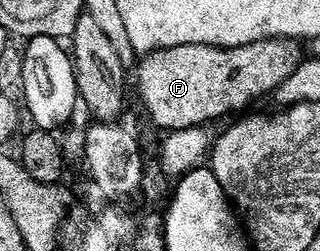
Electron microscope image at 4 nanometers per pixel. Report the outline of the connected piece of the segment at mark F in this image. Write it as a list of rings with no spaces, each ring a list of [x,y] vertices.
[[[271,37],[268,41],[255,41],[242,47],[220,49],[216,45],[179,45],[169,49],[155,49],[141,56],[136,69],[136,93],[148,112],[148,117],[163,131],[177,133],[183,129],[198,129],[211,126],[211,121],[228,117],[231,113],[243,114],[263,97],[271,98],[286,79],[299,68],[302,54],[301,42],[287,37]]]

